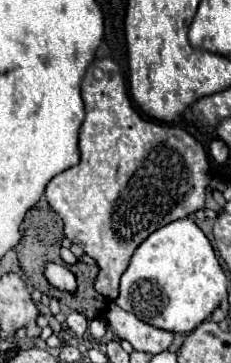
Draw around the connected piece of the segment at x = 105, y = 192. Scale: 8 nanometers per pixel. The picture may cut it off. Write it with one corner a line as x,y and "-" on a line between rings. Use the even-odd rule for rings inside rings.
95,59
89,65
81,83
81,97
85,103
85,121
79,135
81,163
53,177
45,189
45,197
63,219
65,237
71,243
81,245
89,257
97,259
99,275
95,289
103,297
115,299
119,293
119,279
135,249
159,227
203,209
205,191
211,181
209,159
205,147
185,129
142,117
133,109
125,81
113,59

